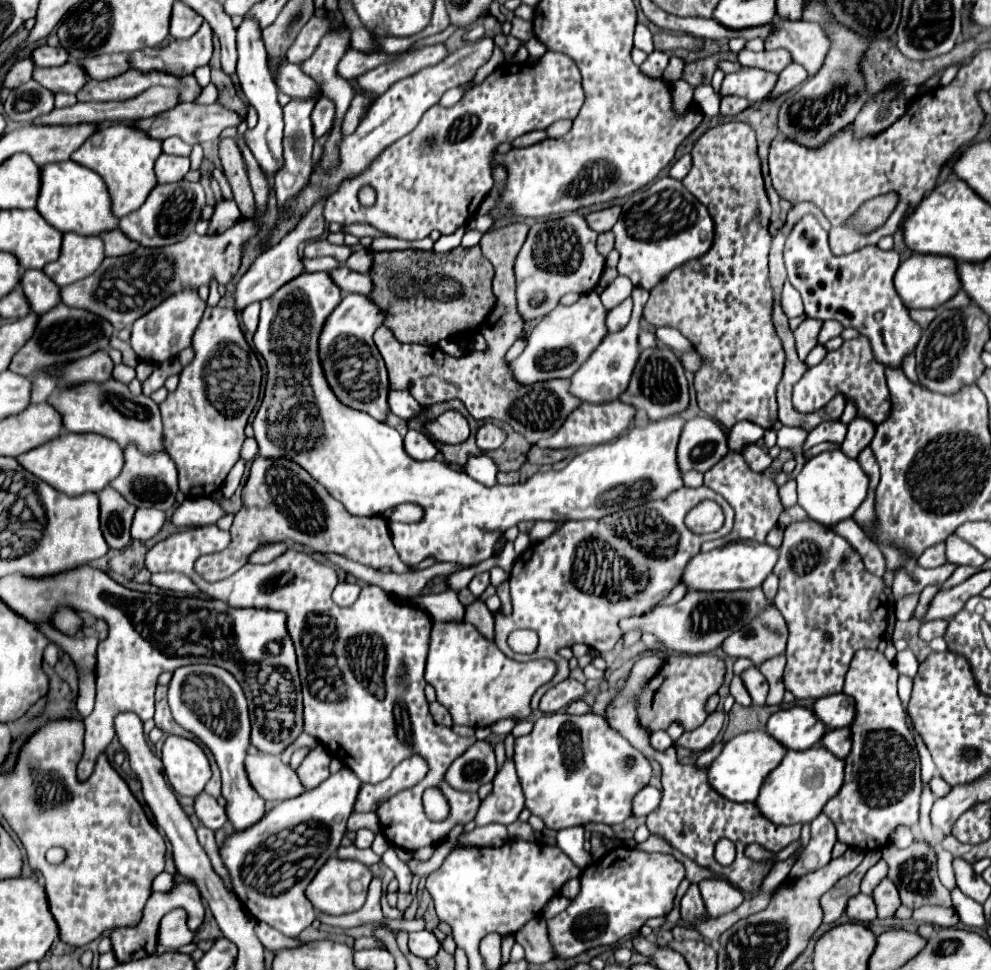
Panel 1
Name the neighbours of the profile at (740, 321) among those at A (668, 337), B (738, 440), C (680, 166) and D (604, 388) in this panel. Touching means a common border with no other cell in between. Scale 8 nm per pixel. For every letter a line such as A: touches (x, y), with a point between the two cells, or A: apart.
A: touches (678, 330)
B: touches (748, 421)
C: touches (690, 166)
D: touches (643, 306)

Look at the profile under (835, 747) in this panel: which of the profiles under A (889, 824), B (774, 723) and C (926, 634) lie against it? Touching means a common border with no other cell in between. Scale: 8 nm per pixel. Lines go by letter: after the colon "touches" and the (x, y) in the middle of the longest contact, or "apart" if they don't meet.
A: touches (851, 742)
B: touches (822, 737)
C: apart

